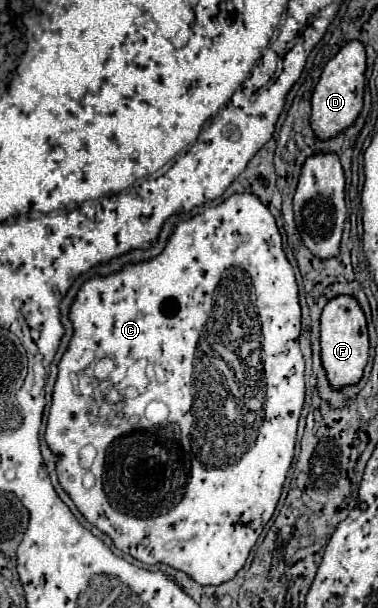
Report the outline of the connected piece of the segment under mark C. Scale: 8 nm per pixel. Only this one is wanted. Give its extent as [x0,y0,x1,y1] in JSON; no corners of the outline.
[46,194,304,586]

